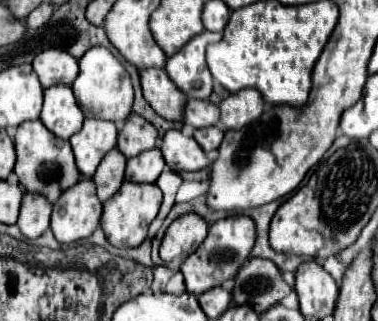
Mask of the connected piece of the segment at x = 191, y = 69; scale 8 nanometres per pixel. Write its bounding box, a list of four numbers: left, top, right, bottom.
[165,30,219,98]

